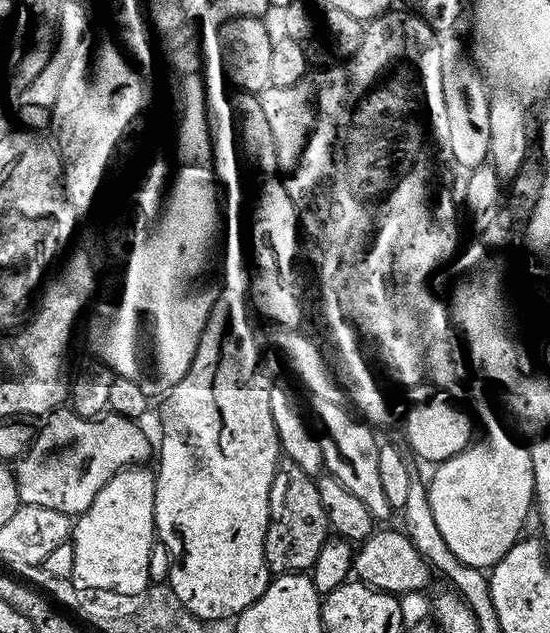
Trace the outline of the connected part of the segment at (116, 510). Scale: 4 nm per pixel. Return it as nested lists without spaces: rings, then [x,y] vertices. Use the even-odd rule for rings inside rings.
[[[145,464],[132,465],[112,475],[90,506],[83,513],[77,514],[72,525],[72,544],[74,547],[75,585],[82,591],[98,591],[119,593],[123,599],[135,597],[142,593],[152,579],[148,575],[148,554],[156,548],[154,532],[154,475],[155,470]]]

